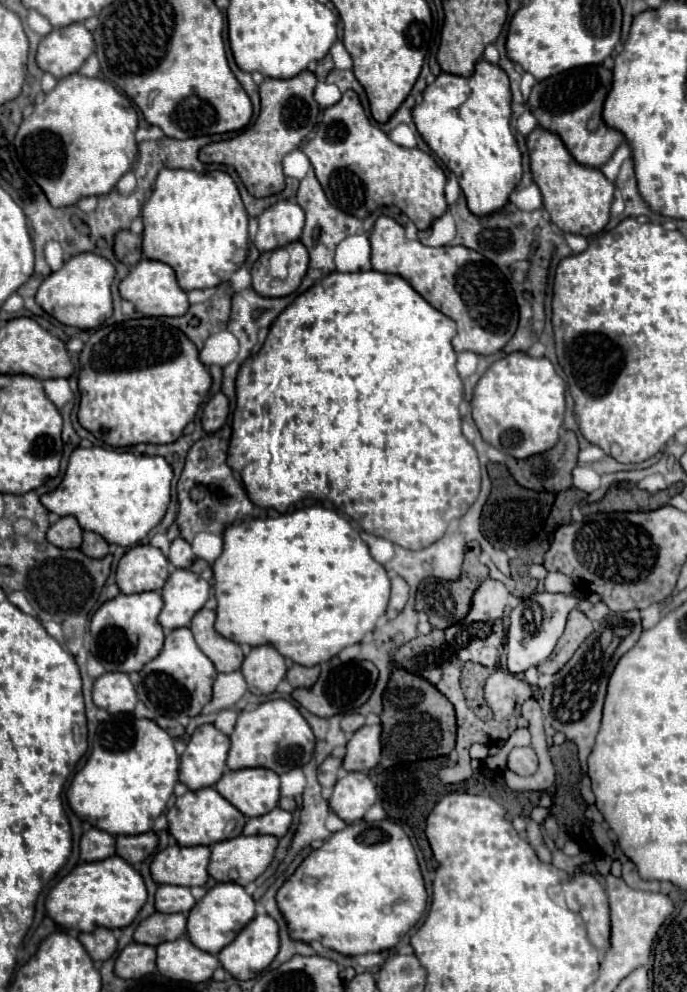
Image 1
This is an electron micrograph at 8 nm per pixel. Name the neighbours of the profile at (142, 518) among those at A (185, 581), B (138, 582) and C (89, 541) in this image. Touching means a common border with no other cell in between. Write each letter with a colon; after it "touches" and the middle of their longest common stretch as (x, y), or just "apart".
A: apart
B: touches (135, 545)
C: touches (99, 534)

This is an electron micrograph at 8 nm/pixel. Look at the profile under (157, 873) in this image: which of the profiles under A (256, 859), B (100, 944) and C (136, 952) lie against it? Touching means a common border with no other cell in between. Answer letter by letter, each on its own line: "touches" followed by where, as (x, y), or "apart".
A: touches (208, 862)
B: apart
C: apart

